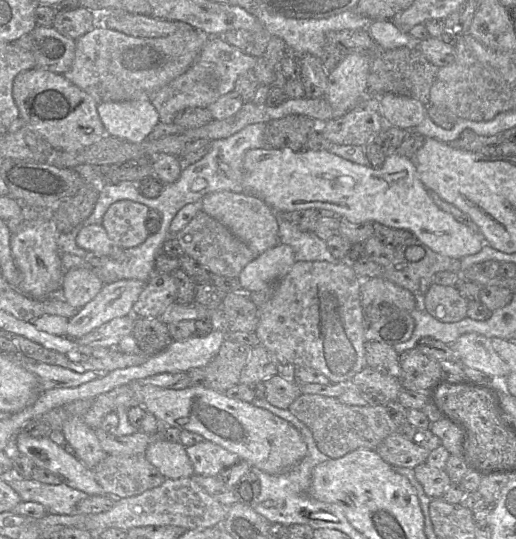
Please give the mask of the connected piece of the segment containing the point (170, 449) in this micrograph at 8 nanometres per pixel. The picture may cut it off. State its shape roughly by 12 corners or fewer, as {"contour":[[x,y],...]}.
{"contour":[[159,440],[145,458],[167,479],[194,475],[181,443]]}

